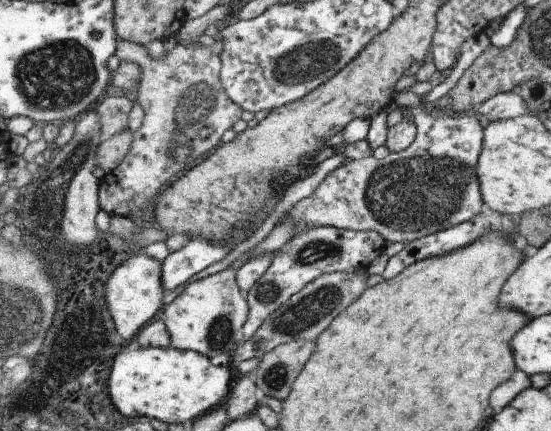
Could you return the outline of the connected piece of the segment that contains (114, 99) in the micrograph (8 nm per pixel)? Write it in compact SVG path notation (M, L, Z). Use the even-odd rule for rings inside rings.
M124 95L105 97L101 104L97 104L97 117L102 118L105 139L129 129L134 104L133 100Z

